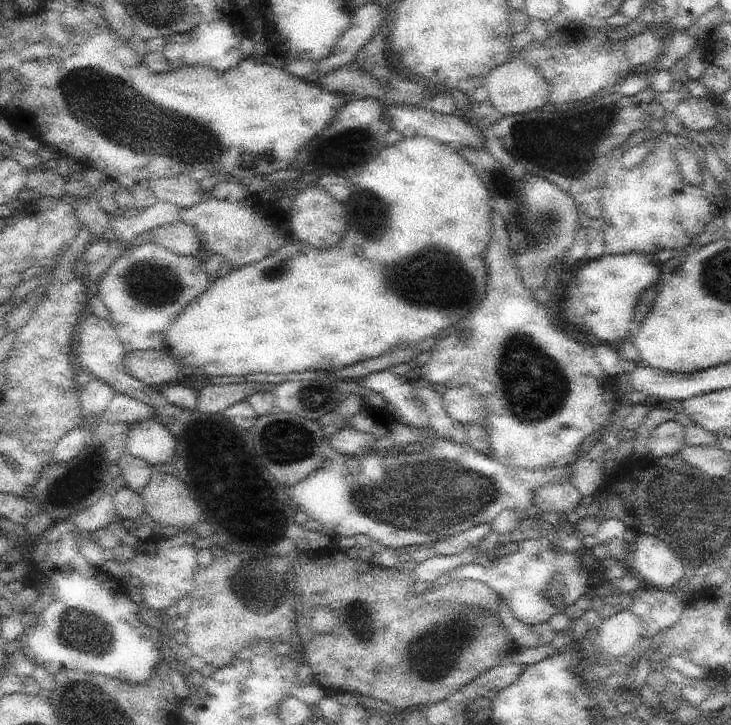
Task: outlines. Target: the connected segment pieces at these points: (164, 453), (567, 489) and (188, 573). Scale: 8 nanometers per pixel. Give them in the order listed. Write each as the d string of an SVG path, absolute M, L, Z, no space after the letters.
M156 418L136 420L129 425L127 453L153 466L174 464L177 446L174 436Z
M569 481L552 483L536 488L533 492L533 504L540 508L540 512L570 512L584 502L578 488Z
M180 529L176 536L170 536L170 538L153 536L139 542L131 559L123 561L105 560L104 565L100 568L112 578L121 581L125 576L139 577L142 580L143 603L164 614L168 607L178 604L184 596L191 595L192 590L194 590L195 572L200 565L198 562L199 551L194 546L196 540L199 538L192 530L183 529Z

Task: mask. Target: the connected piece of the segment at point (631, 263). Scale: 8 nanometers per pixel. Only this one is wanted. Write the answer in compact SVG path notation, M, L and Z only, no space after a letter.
M639 252L616 253L604 255L591 261L586 261L574 268L570 276L565 281L568 285L564 292L564 312L566 320L581 333L586 332L588 336L594 336L606 344L618 344L625 340L629 333L635 310L640 297L652 284L658 280L660 274L660 264L663 256L647 255Z

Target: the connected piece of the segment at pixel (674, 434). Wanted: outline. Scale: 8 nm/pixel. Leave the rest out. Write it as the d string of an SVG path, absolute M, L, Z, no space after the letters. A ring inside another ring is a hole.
M669 420L659 424L646 441L649 452L655 457L674 455L686 444L685 427L677 420Z

